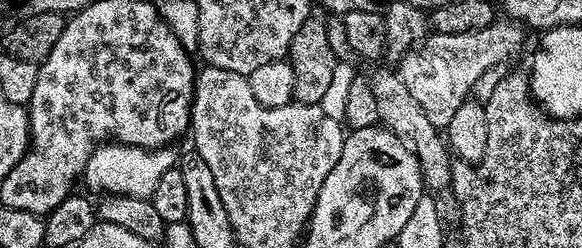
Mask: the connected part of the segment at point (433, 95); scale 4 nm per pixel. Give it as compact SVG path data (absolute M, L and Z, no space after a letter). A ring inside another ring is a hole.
M508 18L494 19L493 25L484 28L482 32L468 32L467 34L439 34L433 32L424 37L418 48L413 48L401 60L399 71L403 82L407 82L407 90L415 97L415 102L423 106L427 118L438 130L448 129L451 118L455 118L455 113L459 111L459 106L463 106L465 100L470 99L475 82L482 77L485 70L489 70L497 65L504 65L508 56L513 56L521 48L521 43L527 35L526 29L515 20Z

